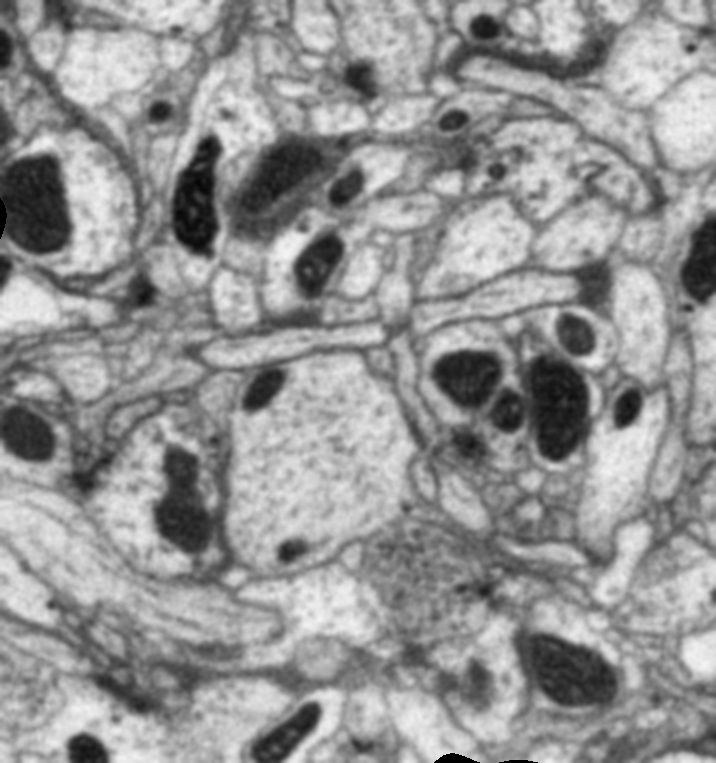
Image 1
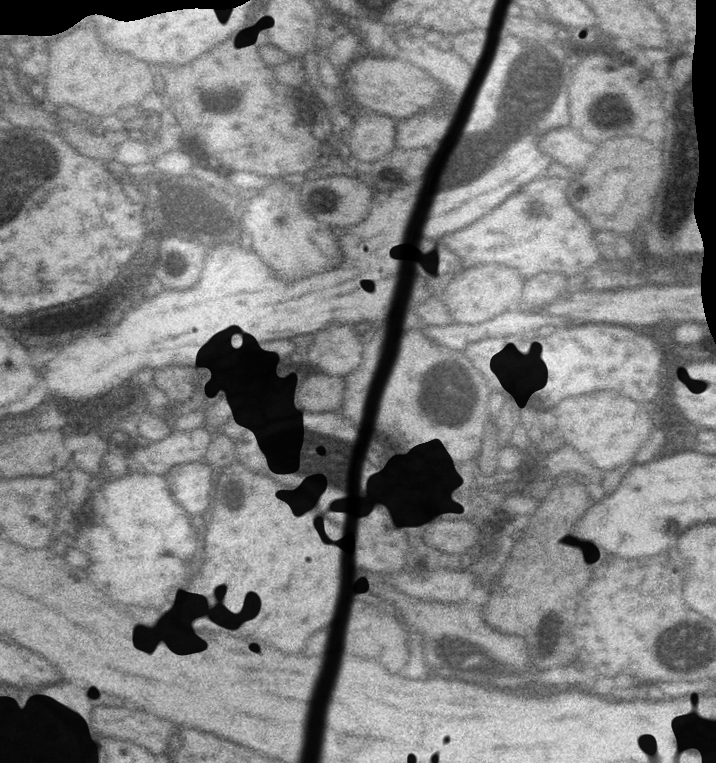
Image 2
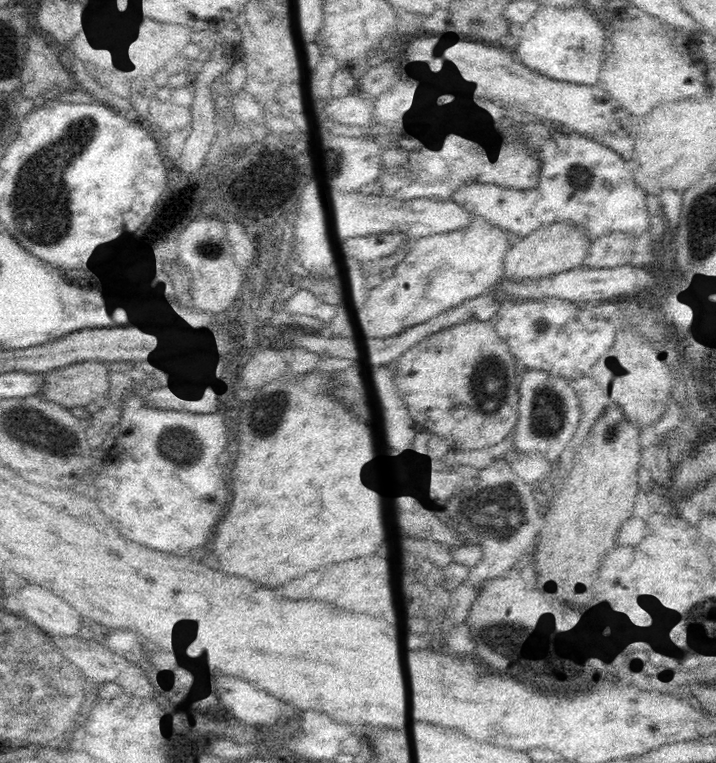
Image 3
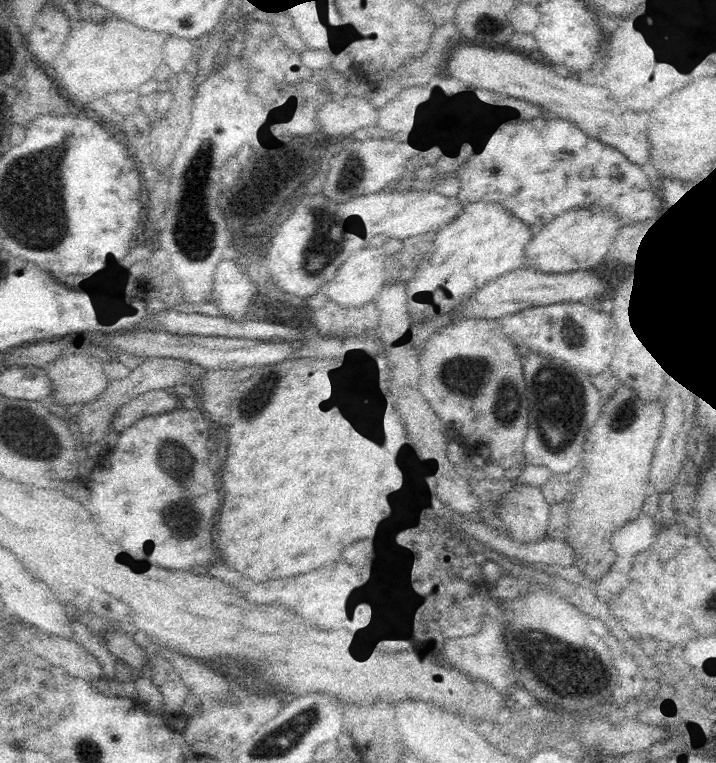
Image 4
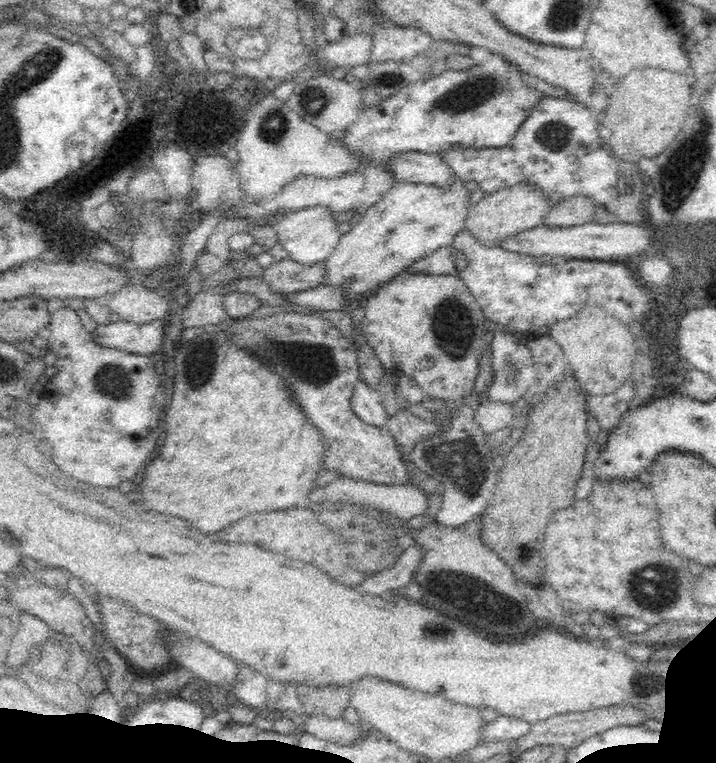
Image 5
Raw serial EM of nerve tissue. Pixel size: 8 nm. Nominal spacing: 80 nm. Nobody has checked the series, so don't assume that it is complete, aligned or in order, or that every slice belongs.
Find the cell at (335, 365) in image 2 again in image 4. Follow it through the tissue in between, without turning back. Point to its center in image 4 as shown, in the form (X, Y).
(362, 277)

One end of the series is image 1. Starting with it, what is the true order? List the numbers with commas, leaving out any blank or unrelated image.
1, 4, 3, 5, 2

